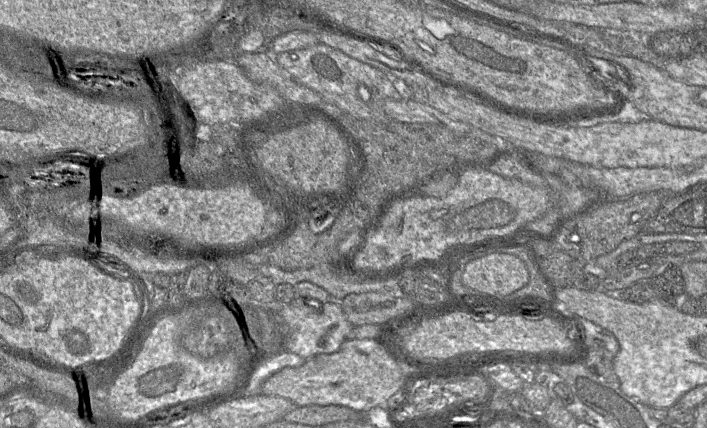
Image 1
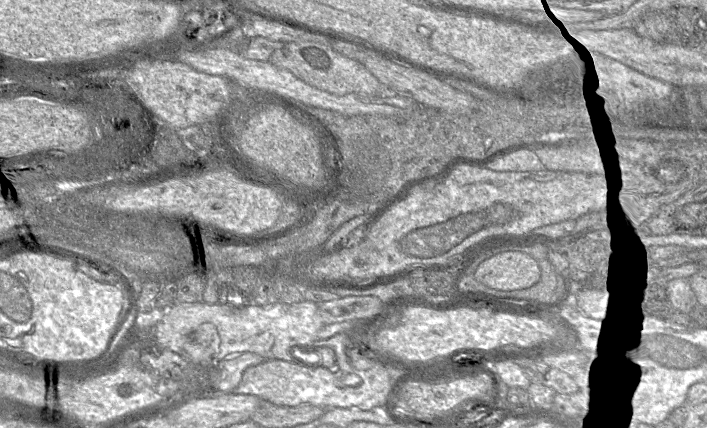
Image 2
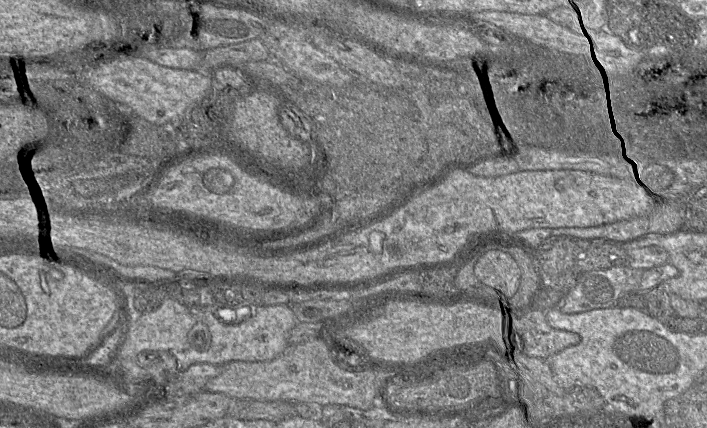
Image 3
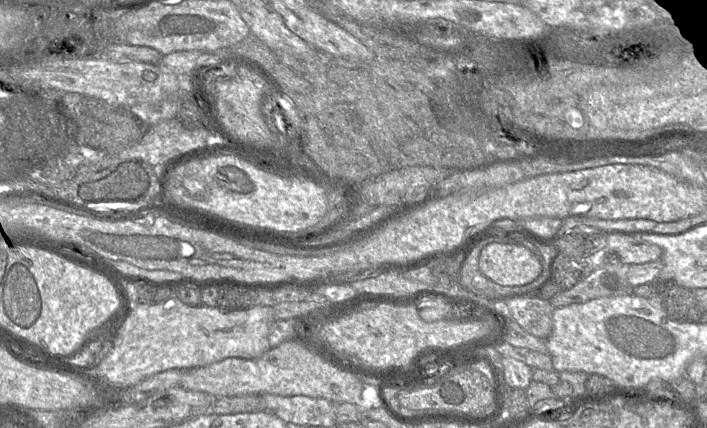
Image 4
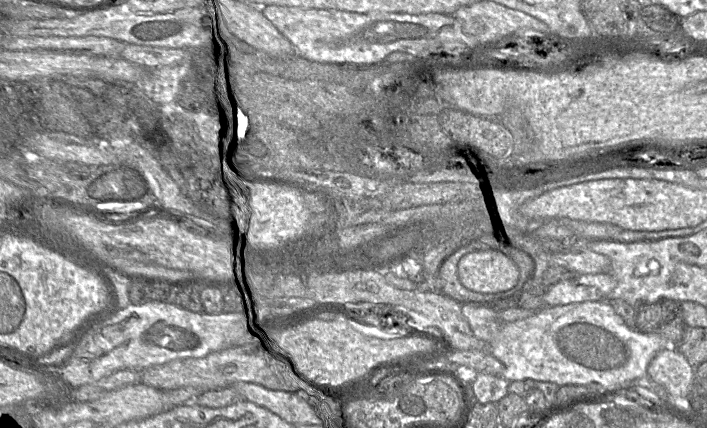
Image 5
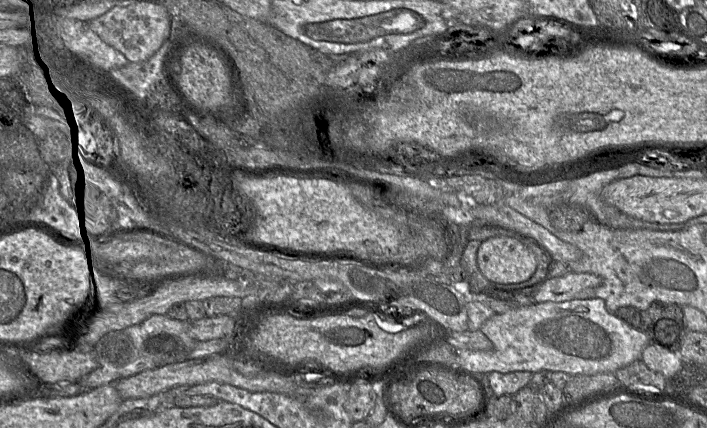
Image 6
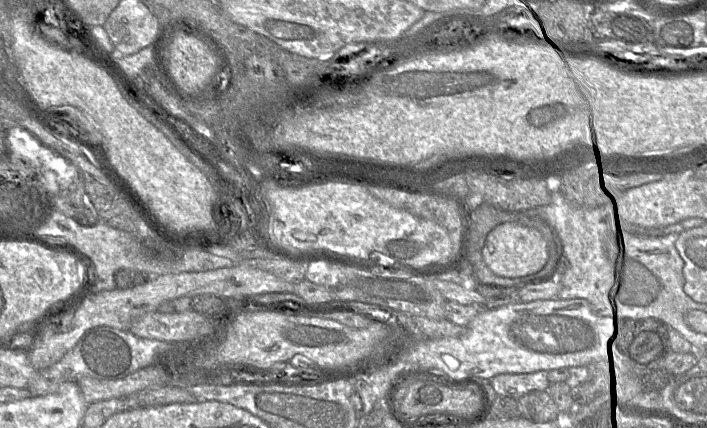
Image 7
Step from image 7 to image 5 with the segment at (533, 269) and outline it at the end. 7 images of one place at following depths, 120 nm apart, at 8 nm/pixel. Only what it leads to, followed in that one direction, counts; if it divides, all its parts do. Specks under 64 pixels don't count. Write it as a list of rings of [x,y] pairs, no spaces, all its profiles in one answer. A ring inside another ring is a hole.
[[[475,250],[458,262],[460,282],[469,290],[482,294],[509,291],[520,284],[517,262],[499,250]]]

